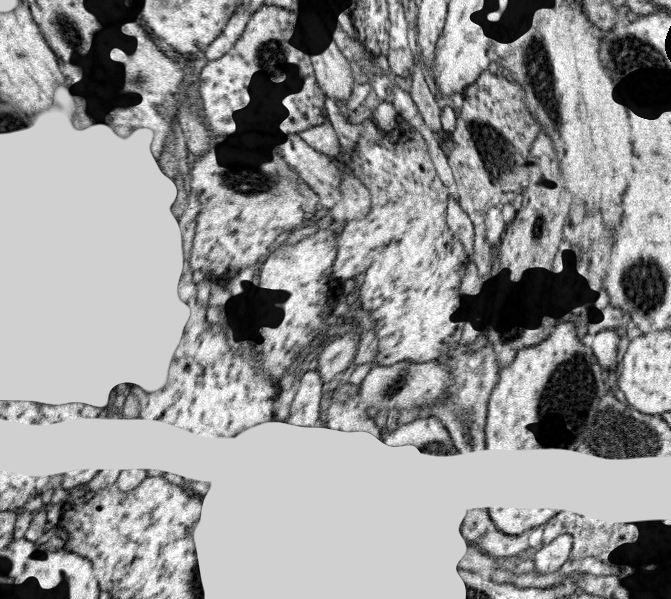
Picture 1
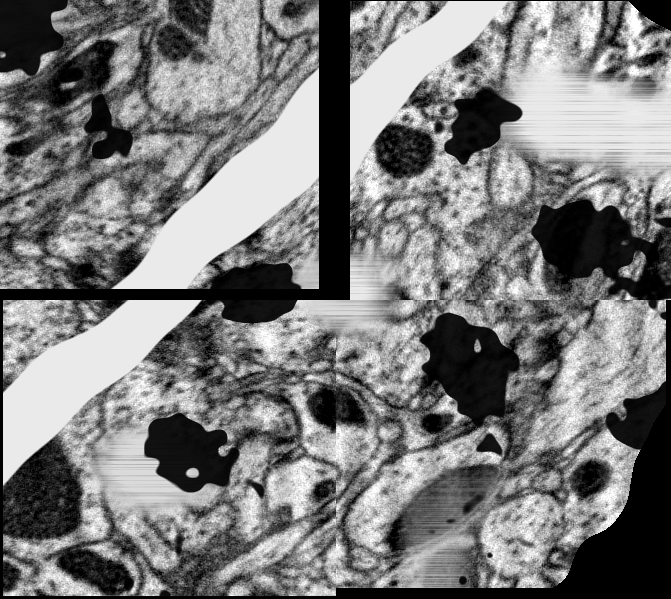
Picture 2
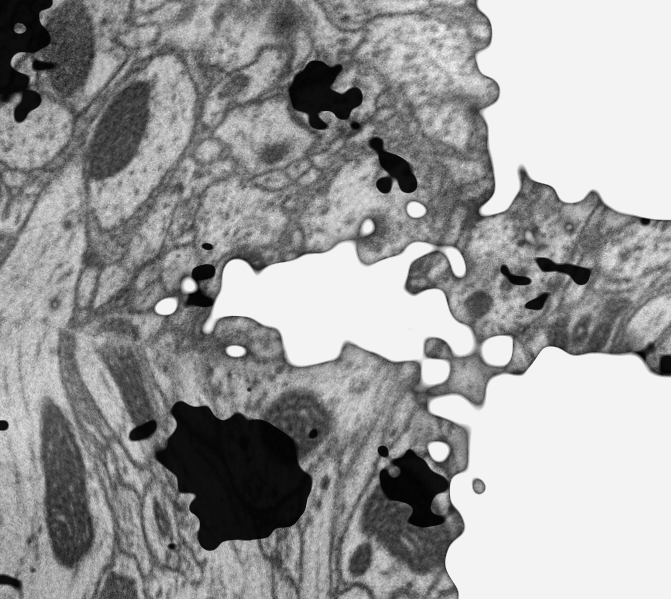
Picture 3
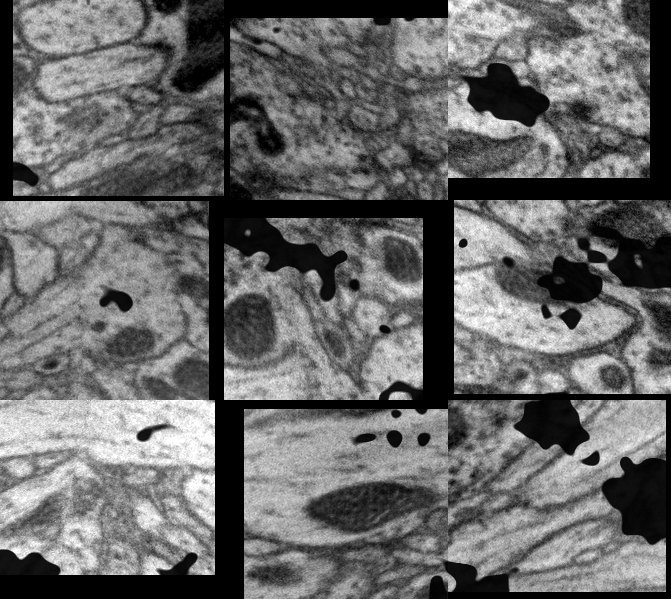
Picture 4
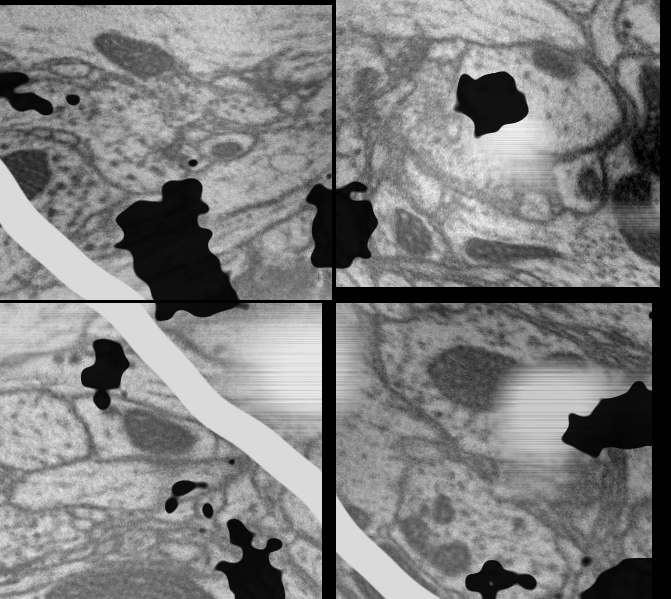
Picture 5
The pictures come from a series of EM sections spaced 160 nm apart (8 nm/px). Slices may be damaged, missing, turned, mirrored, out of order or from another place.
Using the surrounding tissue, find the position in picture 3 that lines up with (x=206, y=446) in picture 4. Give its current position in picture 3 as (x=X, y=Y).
(x=73, y=211)

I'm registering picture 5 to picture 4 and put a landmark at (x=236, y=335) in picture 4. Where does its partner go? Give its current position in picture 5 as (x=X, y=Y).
(x=257, y=293)

